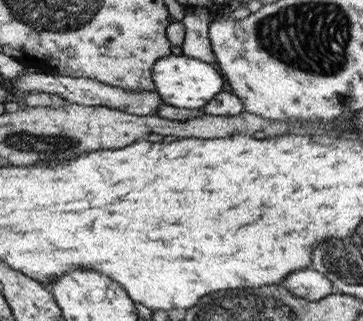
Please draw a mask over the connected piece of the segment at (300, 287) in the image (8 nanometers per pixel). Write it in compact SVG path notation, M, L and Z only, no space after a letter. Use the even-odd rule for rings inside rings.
M311 268L288 274L282 285L290 290L291 294L311 301L321 300L337 292L336 287L326 275Z

